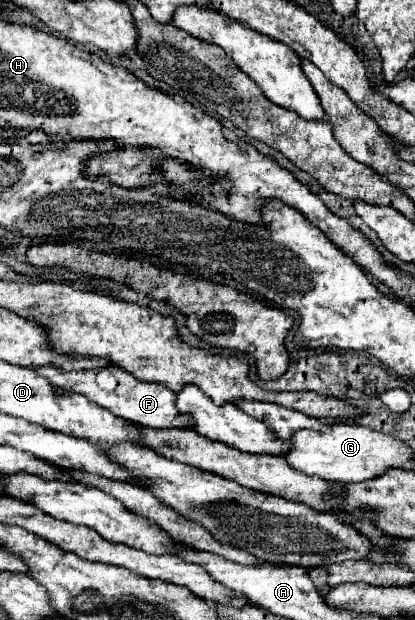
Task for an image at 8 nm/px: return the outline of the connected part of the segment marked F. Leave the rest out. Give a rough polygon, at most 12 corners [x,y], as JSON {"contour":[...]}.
{"contour":[[118,367],[62,373],[58,389],[82,393],[114,415],[154,429],[194,429],[176,393]]}

